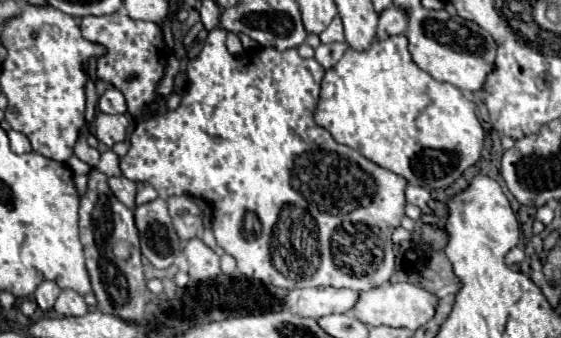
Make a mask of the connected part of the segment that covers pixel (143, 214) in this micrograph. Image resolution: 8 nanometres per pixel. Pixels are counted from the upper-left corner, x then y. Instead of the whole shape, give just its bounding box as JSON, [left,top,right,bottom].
[135,199,181,269]

